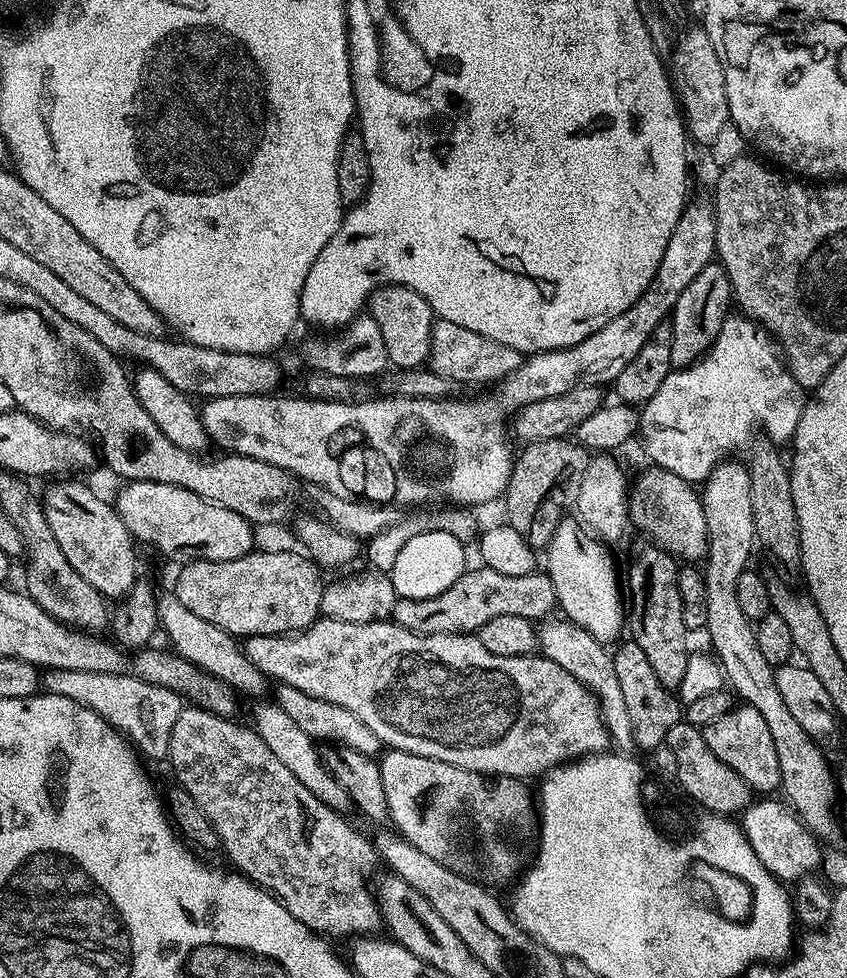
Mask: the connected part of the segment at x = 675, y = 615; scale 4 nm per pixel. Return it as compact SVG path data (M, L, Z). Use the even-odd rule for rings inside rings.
M651 543L644 545L632 556L628 564L628 584L626 580L626 592L632 595L630 600L630 636L638 646L642 646L650 666L654 666L654 674L658 674L658 682L662 682L667 688L679 689L682 682L682 674L686 672L686 662L690 655L688 639L690 633L688 627L682 622L682 598L678 594L678 564L674 557L665 552L663 548Z

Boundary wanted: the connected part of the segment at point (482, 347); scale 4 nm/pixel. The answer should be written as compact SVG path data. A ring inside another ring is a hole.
M437 319L432 325L427 367L442 378L454 379L463 386L488 384L491 380L499 382L518 370L521 363L521 352L510 346L502 346L502 342L494 342L482 334L474 334L474 330L466 330L466 326L458 326L442 319Z

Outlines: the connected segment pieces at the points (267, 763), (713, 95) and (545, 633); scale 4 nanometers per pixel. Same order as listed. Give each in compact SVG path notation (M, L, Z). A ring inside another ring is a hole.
M185 706L178 714L178 722L174 722L174 731L170 734L170 750L168 751L167 763L172 763L172 772L176 775L176 780L183 791L190 794L190 798L194 798L194 802L198 802L198 806L202 810L202 814L206 814L206 818L212 823L212 828L216 832L219 845L224 848L229 858L233 860L235 867L253 884L259 884L262 888L267 888L277 900L282 901L286 906L286 910L290 910L290 914L294 914L294 918L298 918L298 922L302 922L313 932L318 932L331 936L348 936L355 937L357 934L372 934L381 927L382 921L380 911L376 905L376 897L373 889L364 885L364 872L371 870L375 864L378 864L376 854L376 845L371 839L368 840L360 832L355 832L346 821L343 820L341 813L335 808L326 806L322 802L318 802L318 798L314 798L314 794L310 794L310 790L306 790L306 786L302 786L302 782L298 782L298 778L294 778L294 774L290 774L290 770L284 765L274 753L271 752L270 746L266 746L266 742L262 742L262 738L251 727L243 728L237 721L232 718L216 716L212 712L208 712L204 708L195 706Z
M702 26L685 31L670 53L672 64L670 76L674 81L674 91L682 109L686 131L691 143L711 146L722 126L730 123L728 99L726 98L726 74L722 70L722 58L710 42L710 34Z
M567 618L549 619L547 622L541 623L538 628L538 644L542 649L542 655L550 658L554 662L558 662L558 666L562 666L562 670L569 671L574 674L574 678L578 678L578 682L582 682L582 686L586 686L596 697L596 702L600 706L600 717L608 731L608 739L613 745L617 744L617 749L628 750L634 745L634 734L630 730L630 717L626 711L626 702L622 695L622 689L618 683L618 674L614 670L614 662L612 661L612 652L609 651L601 641L596 640L586 630L582 630L582 626L572 623Z

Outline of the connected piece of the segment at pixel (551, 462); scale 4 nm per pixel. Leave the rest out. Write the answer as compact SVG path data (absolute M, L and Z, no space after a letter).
M572 438L543 440L523 445L524 453L515 457L510 482L504 491L502 505L508 511L507 523L511 524L531 548L547 549L556 528L565 519L564 512L573 507L578 486L582 483L582 474L590 459L587 448L576 443Z

